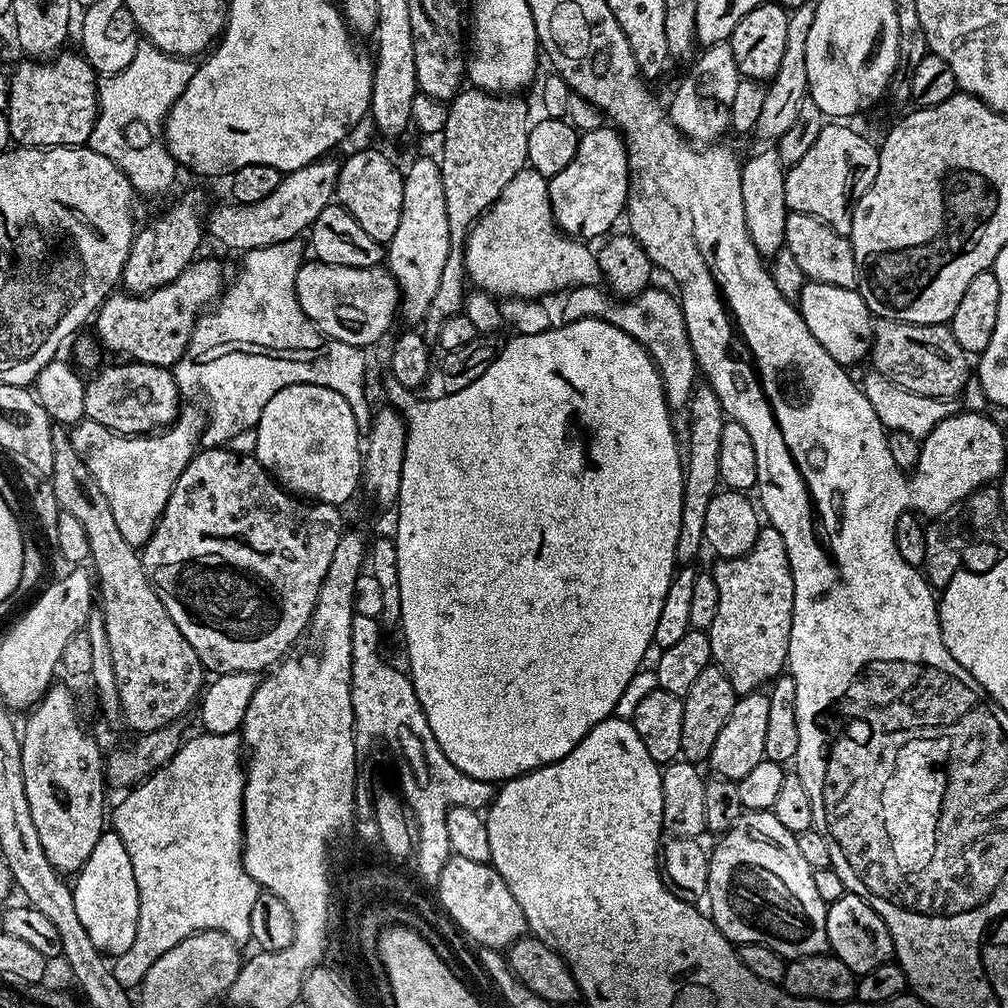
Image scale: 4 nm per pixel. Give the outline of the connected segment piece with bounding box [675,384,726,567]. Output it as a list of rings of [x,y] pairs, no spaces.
[[[707,384],[697,385],[689,400],[688,413],[692,420],[686,440],[686,461],[682,523],[678,530],[675,560],[679,567],[693,565],[700,550],[704,548],[706,509],[720,486],[720,454],[722,426],[726,422],[718,396]]]

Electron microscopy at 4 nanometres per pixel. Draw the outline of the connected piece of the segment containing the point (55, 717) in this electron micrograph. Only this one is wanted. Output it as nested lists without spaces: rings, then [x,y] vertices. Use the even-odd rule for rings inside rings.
[[[60,682],[53,683],[52,687],[45,692],[36,707],[27,713],[28,721],[22,724],[22,735],[20,736],[20,749],[22,750],[22,778],[26,782],[26,802],[30,802],[30,814],[34,817],[34,826],[38,829],[38,838],[42,841],[42,847],[46,852],[46,857],[61,874],[75,874],[80,867],[90,858],[94,851],[94,845],[98,838],[106,831],[106,808],[104,812],[104,788],[106,789],[106,760],[100,756],[100,748],[96,745],[96,740],[84,729],[84,724],[80,721],[80,716],[76,713],[76,700],[72,697],[72,692],[66,685]]]

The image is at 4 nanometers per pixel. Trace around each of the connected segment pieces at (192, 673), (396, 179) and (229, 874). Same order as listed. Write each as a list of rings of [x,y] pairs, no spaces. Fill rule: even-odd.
[[[53,423],[50,446],[50,483],[56,507],[60,512],[74,514],[74,518],[82,522],[82,530],[86,530],[90,542],[90,564],[98,585],[98,610],[104,615],[106,639],[114,657],[114,678],[118,682],[118,698],[122,698],[123,723],[128,723],[136,734],[177,723],[179,716],[192,703],[192,707],[197,703],[206,684],[206,669],[198,654],[194,654],[194,646],[190,646],[190,642],[182,638],[182,630],[174,626],[174,618],[166,614],[162,598],[158,598],[146,578],[139,551],[122,538],[106,494],[98,490],[94,474],[86,470],[86,462],[82,462],[78,450],[74,450],[71,431],[65,425]]]
[[[364,148],[361,152],[352,152],[343,157],[336,183],[335,199],[348,211],[379,244],[387,245],[394,238],[394,230],[398,230],[398,218],[402,218],[402,190],[404,178],[401,169],[392,165],[388,156],[375,152],[372,148]]]
[[[237,733],[228,734],[199,734],[183,741],[180,749],[170,758],[168,763],[162,768],[157,768],[147,780],[141,780],[120,800],[120,805],[110,812],[111,831],[122,838],[122,846],[126,846],[126,854],[130,854],[130,862],[134,866],[134,882],[138,882],[138,898],[140,899],[140,913],[138,914],[138,930],[134,938],[134,946],[126,950],[126,954],[115,957],[111,961],[110,967],[114,978],[121,983],[124,989],[135,989],[142,981],[146,970],[166,954],[166,950],[174,950],[178,942],[190,938],[199,932],[221,932],[237,942],[252,940],[250,930],[250,910],[254,910],[254,902],[261,894],[261,887],[254,882],[244,868],[244,778],[246,775],[245,765],[242,763],[242,740]]]

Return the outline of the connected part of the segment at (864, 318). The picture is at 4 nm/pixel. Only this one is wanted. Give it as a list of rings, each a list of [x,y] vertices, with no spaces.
[[[822,282],[805,283],[798,301],[800,317],[810,326],[810,334],[818,338],[822,350],[834,358],[834,362],[853,366],[869,355],[872,346],[874,317],[856,288],[826,286]]]

